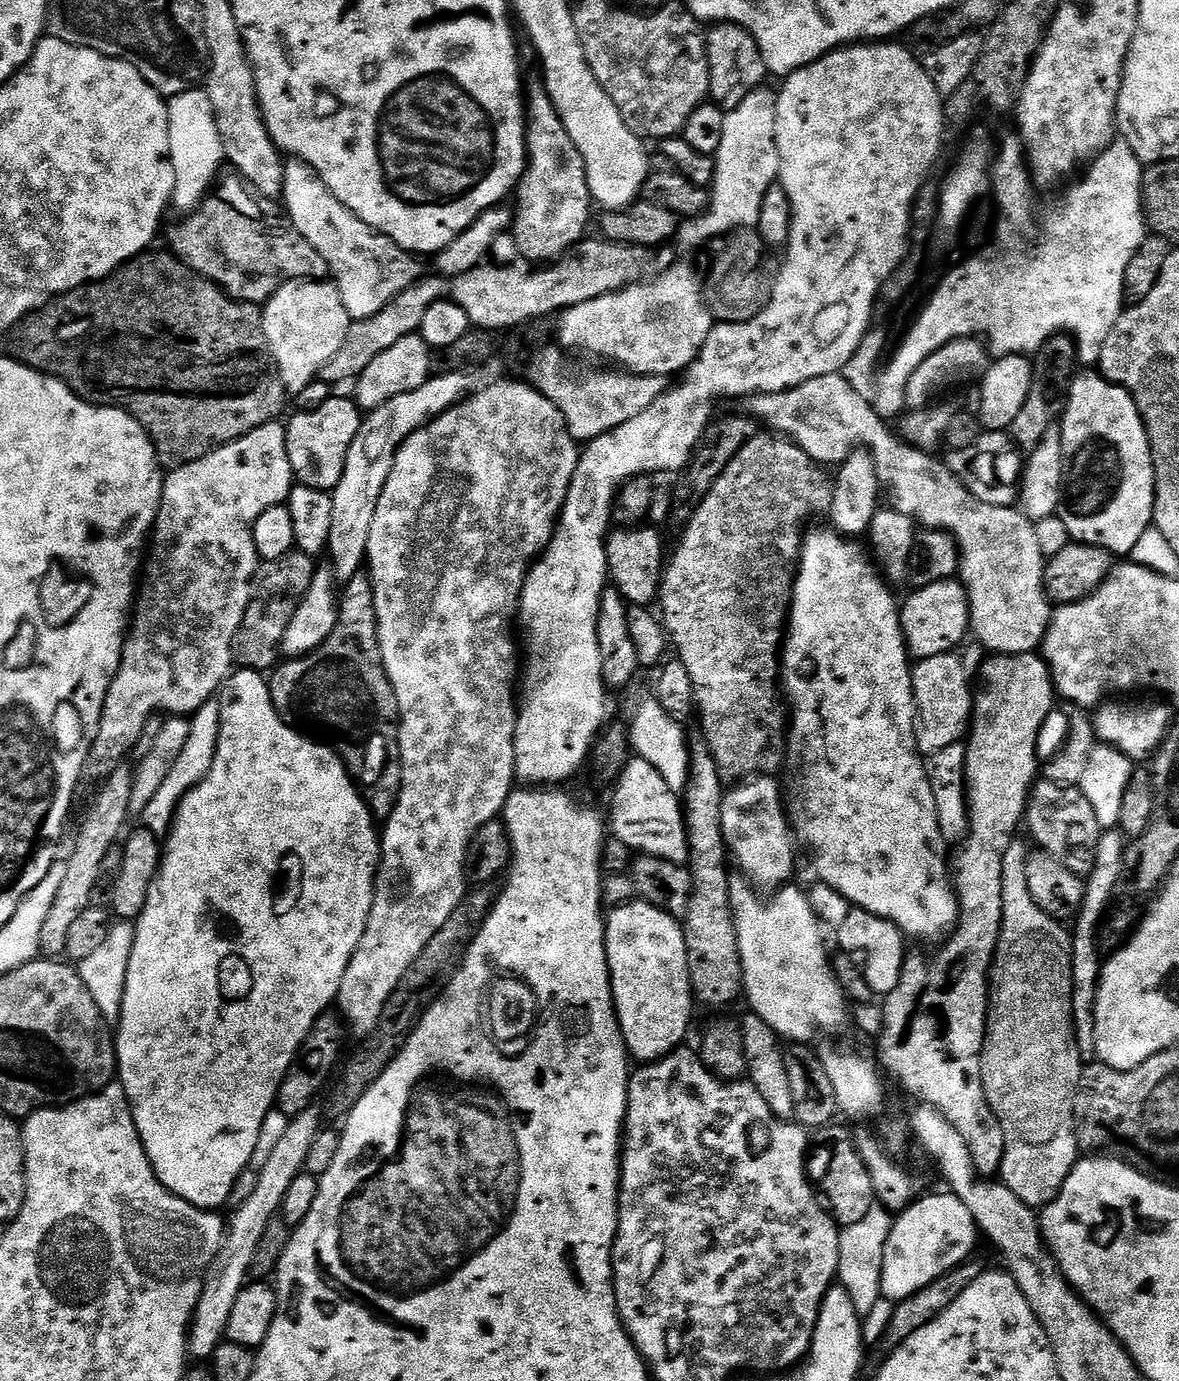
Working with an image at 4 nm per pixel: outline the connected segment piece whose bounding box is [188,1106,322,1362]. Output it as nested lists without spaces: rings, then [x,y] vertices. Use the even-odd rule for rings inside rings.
[[[319,1107],[307,1108],[305,1112],[299,1112],[291,1117],[286,1126],[286,1134],[282,1134],[281,1140],[270,1153],[270,1162],[258,1169],[258,1186],[254,1186],[254,1194],[242,1202],[242,1206],[235,1209],[226,1224],[224,1244],[220,1247],[220,1254],[216,1261],[209,1267],[204,1281],[204,1289],[200,1295],[200,1301],[196,1307],[196,1313],[192,1316],[192,1323],[188,1330],[188,1351],[197,1361],[204,1362],[212,1355],[212,1351],[225,1339],[225,1328],[230,1310],[233,1309],[234,1300],[249,1279],[248,1267],[264,1240],[264,1227],[273,1219],[277,1219],[280,1211],[280,1203],[286,1194],[290,1182],[298,1178],[298,1174],[305,1171],[304,1163],[310,1152],[311,1143],[322,1128],[320,1123]]]

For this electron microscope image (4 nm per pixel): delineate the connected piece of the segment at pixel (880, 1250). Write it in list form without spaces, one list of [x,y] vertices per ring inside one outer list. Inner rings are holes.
[[[874,1204],[861,1222],[840,1231],[837,1281],[847,1292],[856,1315],[861,1318],[866,1318],[877,1302],[881,1301],[881,1258],[885,1254],[885,1244],[893,1223],[891,1213]]]

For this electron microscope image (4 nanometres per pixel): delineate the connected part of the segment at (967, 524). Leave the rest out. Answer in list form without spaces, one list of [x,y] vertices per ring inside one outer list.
[[[826,374],[822,378],[810,378],[810,382],[802,382],[802,386],[794,386],[785,392],[775,392],[774,394],[762,394],[761,396],[750,396],[743,401],[743,411],[747,413],[751,419],[755,420],[757,425],[766,427],[775,435],[785,437],[797,444],[810,459],[815,460],[821,466],[839,466],[844,463],[844,459],[848,457],[854,450],[869,450],[870,459],[872,462],[872,469],[876,472],[876,478],[879,481],[881,489],[886,490],[892,495],[890,500],[891,507],[895,508],[897,512],[906,514],[912,517],[917,525],[925,524],[928,530],[939,530],[952,537],[956,541],[957,551],[960,553],[960,570],[958,573],[959,579],[964,586],[968,596],[968,615],[969,615],[969,629],[973,639],[983,645],[985,651],[993,655],[1017,656],[1018,653],[1033,653],[1044,641],[1045,632],[1048,629],[1048,624],[1051,620],[1052,606],[1048,601],[1047,596],[1043,590],[1044,580],[1044,566],[1046,558],[1040,550],[1037,539],[1035,538],[1035,530],[1033,521],[1029,520],[1023,512],[1017,510],[1015,507],[999,508],[998,506],[990,506],[986,502],[982,502],[978,498],[974,498],[974,494],[970,494],[970,490],[966,490],[966,486],[962,486],[960,480],[940,461],[935,460],[932,454],[919,448],[913,448],[910,444],[901,440],[892,429],[887,428],[885,421],[880,417],[876,411],[873,410],[872,405],[867,400],[863,400],[854,390],[854,386],[850,386],[850,382],[842,374]]]

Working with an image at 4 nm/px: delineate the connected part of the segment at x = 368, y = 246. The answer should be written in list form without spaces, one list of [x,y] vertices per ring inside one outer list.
[[[288,162],[283,167],[282,201],[288,207],[291,227],[324,260],[336,289],[342,294],[342,306],[346,306],[353,321],[378,314],[413,283],[414,276],[408,273],[409,257],[404,249],[388,236],[381,236],[369,224],[363,224],[346,206],[342,206],[307,164]]]

